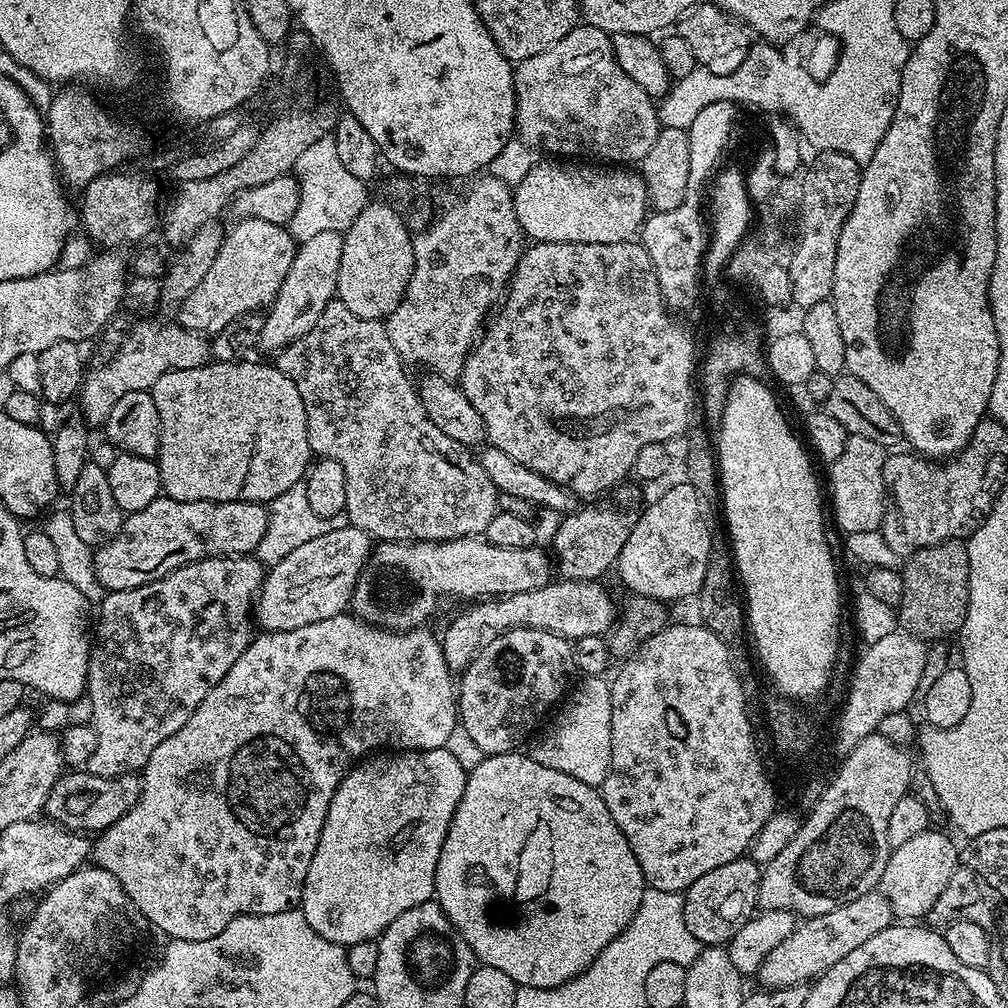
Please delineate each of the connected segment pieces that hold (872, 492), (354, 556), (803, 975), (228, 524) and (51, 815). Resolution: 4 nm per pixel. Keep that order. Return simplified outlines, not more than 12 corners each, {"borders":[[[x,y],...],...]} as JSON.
{"borders":[[[849,435],[831,461],[835,527],[884,521],[886,448]],[[331,528],[267,569],[255,623],[347,613],[373,537]],[[880,891],[797,923],[768,990],[807,985],[893,922]],[[178,502],[129,512],[93,551],[108,592],[207,556],[255,553],[268,510]],[[68,770],[44,803],[47,819],[99,834],[140,797],[134,772]]]}

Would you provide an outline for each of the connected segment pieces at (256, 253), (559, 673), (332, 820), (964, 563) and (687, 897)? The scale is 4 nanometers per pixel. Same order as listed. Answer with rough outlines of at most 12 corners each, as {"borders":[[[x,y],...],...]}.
{"borders":[[[255,214],[225,231],[220,259],[178,323],[215,334],[267,309],[298,243]],[[503,632],[459,677],[459,727],[515,752],[563,701],[572,645]],[[445,746],[334,790],[298,905],[375,940],[435,897],[468,781]],[[964,540],[903,561],[899,627],[925,642],[968,613]],[[761,865],[702,874],[683,893],[702,946],[727,945],[752,919]]]}

